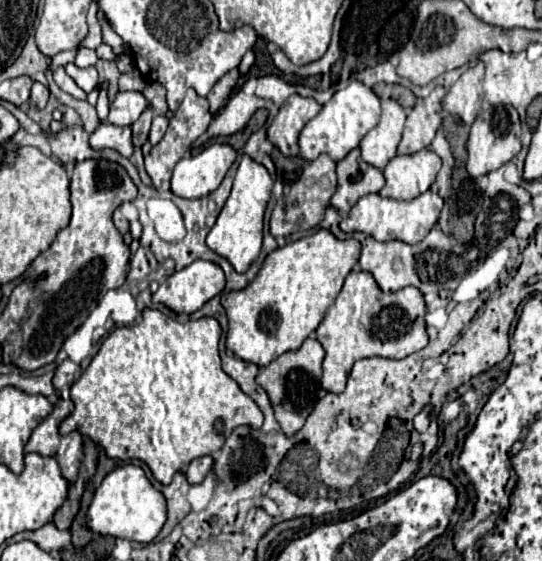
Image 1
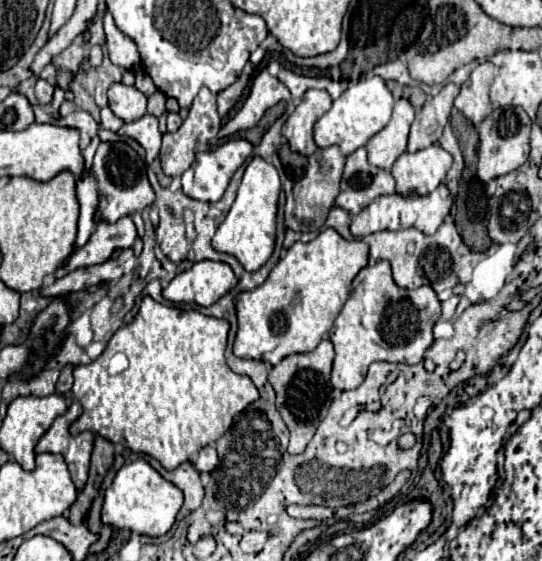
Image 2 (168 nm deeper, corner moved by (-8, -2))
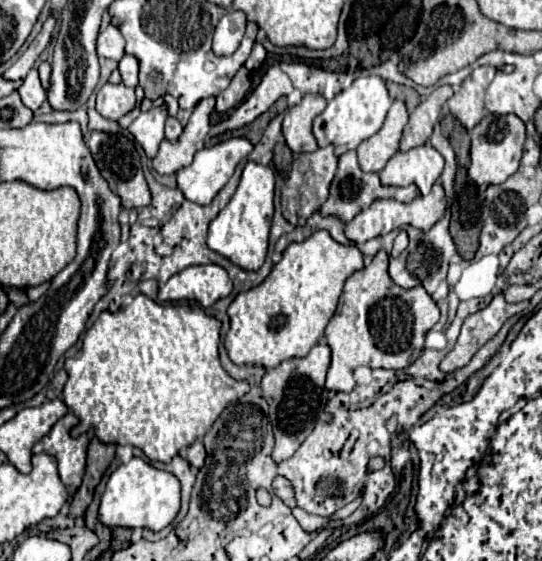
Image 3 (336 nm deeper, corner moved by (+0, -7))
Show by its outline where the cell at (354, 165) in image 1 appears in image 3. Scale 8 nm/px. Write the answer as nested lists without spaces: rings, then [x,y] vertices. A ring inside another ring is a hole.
[[[350,150],[346,154],[342,154],[340,160],[338,160],[338,172],[336,172],[336,176],[332,180],[330,196],[322,204],[320,214],[324,214],[324,216],[338,216],[342,222],[350,222],[360,210],[368,208],[378,198],[396,198],[400,202],[411,202],[418,195],[419,190],[414,184],[399,188],[398,186],[382,186],[378,174],[372,174],[372,172],[366,174],[366,172],[360,170],[358,160],[356,160],[356,152]]]

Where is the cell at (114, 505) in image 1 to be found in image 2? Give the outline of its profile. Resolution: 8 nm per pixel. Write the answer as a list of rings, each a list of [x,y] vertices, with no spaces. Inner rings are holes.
[[[136,459],[126,463],[114,477],[112,485],[106,489],[104,507],[102,507],[102,523],[108,523],[116,529],[130,529],[140,535],[160,537],[170,531],[176,521],[176,515],[184,503],[182,491],[166,481],[146,459]]]

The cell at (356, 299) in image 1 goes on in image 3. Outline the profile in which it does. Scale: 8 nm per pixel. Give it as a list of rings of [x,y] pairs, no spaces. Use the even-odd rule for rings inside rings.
[[[380,250],[370,266],[354,272],[346,280],[338,310],[326,326],[326,340],[332,350],[326,388],[350,392],[356,386],[354,370],[358,366],[388,370],[402,370],[410,366],[424,350],[424,336],[438,318],[438,306],[422,286],[404,290],[390,280],[388,254]]]

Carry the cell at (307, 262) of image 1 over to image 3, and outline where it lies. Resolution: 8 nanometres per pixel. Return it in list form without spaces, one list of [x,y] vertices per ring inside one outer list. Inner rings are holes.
[[[326,230],[314,232],[308,240],[300,244],[290,244],[284,250],[282,260],[272,268],[272,272],[266,276],[262,284],[258,284],[256,288],[248,292],[240,292],[232,300],[228,308],[230,330],[224,340],[230,360],[234,364],[258,364],[270,370],[270,368],[276,368],[284,360],[306,356],[310,348],[324,336],[324,328],[336,310],[344,282],[356,270],[362,270],[362,252],[354,244],[344,246],[336,242]]]

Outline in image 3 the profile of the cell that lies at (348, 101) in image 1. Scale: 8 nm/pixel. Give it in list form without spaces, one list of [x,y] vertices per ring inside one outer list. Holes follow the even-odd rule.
[[[378,76],[356,78],[352,82],[352,86],[342,90],[340,94],[336,94],[328,102],[326,110],[314,120],[312,132],[314,132],[318,146],[332,144],[336,156],[342,156],[348,150],[356,150],[356,146],[360,142],[374,136],[382,128],[390,104],[392,104],[392,100],[388,96],[388,90],[386,90],[386,84],[382,78],[378,78]]]

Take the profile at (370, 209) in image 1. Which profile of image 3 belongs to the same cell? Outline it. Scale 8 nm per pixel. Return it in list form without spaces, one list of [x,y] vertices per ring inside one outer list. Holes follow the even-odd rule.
[[[438,180],[428,196],[416,196],[410,204],[404,204],[404,202],[398,202],[398,200],[392,200],[392,198],[374,200],[374,204],[370,204],[366,210],[356,214],[354,220],[350,220],[346,224],[346,238],[350,242],[354,242],[354,244],[360,244],[360,242],[366,242],[370,238],[376,238],[380,234],[388,234],[388,232],[392,232],[396,228],[402,228],[406,224],[428,232],[444,216],[444,210],[446,210],[446,198],[444,198],[442,182]]]

